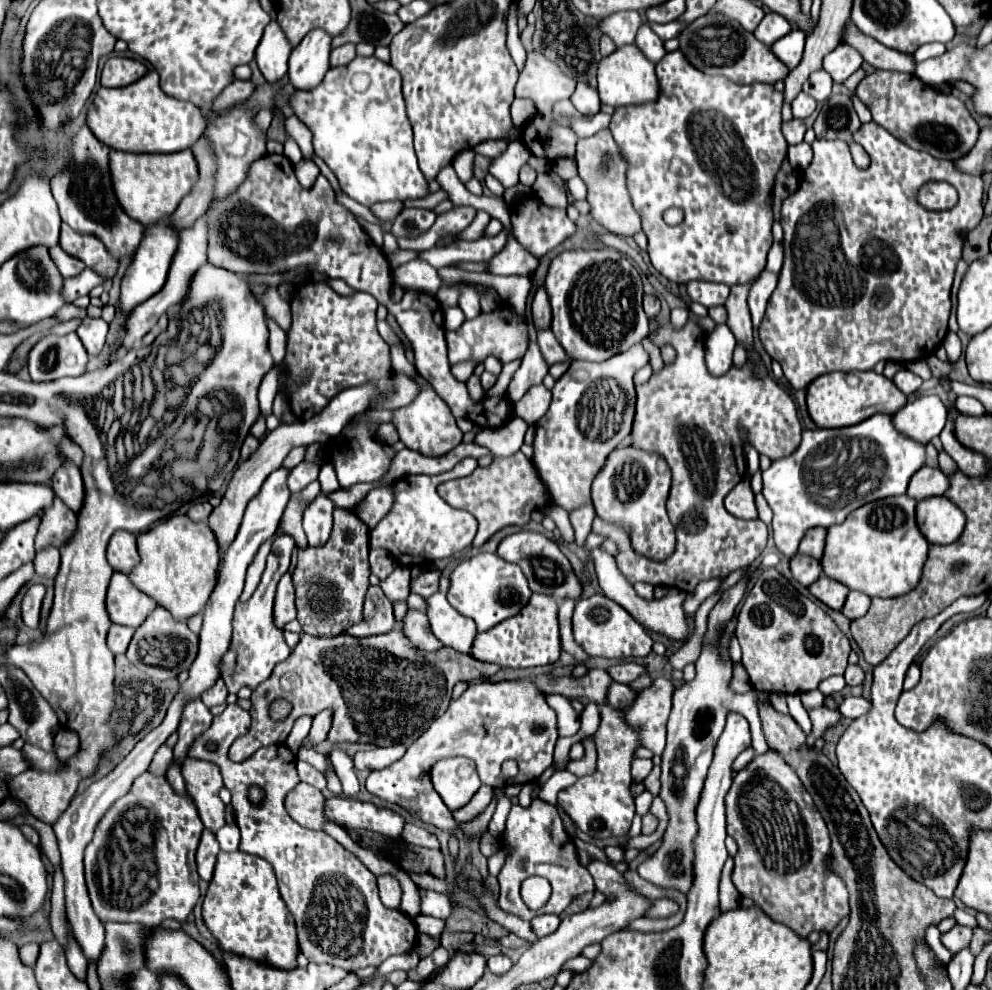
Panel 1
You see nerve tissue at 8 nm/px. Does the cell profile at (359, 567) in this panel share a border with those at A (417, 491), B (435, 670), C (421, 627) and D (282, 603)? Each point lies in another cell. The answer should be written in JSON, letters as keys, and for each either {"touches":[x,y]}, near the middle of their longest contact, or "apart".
{"A":{"touches":[369,539]},"B":{"touches":[323,634]},"C":"apart","D":{"touches":[294,595]}}

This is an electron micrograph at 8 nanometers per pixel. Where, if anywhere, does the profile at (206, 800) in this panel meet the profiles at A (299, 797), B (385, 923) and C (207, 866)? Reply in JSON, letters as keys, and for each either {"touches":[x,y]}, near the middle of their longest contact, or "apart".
{"A":"apart","B":{"touches":[211,761]},"C":{"touches":[210,829]}}

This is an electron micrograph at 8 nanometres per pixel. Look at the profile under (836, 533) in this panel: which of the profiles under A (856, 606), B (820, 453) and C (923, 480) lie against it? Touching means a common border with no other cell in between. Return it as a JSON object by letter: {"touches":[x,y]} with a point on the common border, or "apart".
{"A":{"touches":[862,592]},"B":{"touches":[864,505]},"C":{"touches":[910,497]}}

